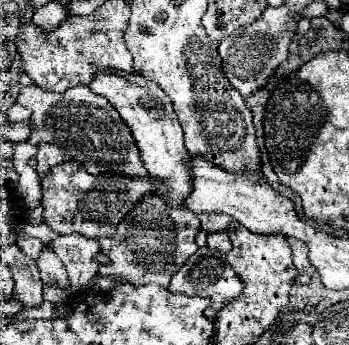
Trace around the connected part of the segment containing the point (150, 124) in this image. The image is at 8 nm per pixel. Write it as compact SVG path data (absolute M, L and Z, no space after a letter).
M102 69L100 73L96 73L96 77L92 77L92 85L88 85L88 87L94 93L106 97L116 107L116 111L120 113L124 123L132 129L132 135L136 139L140 157L142 157L148 173L152 177L164 181L164 187L160 187L158 193L164 199L168 199L170 205L182 205L184 197L192 189L190 173L186 167L188 153L186 153L184 141L182 141L182 127L176 121L172 103L168 101L166 93L136 73L128 73L124 77L120 73L112 73L112 69Z

